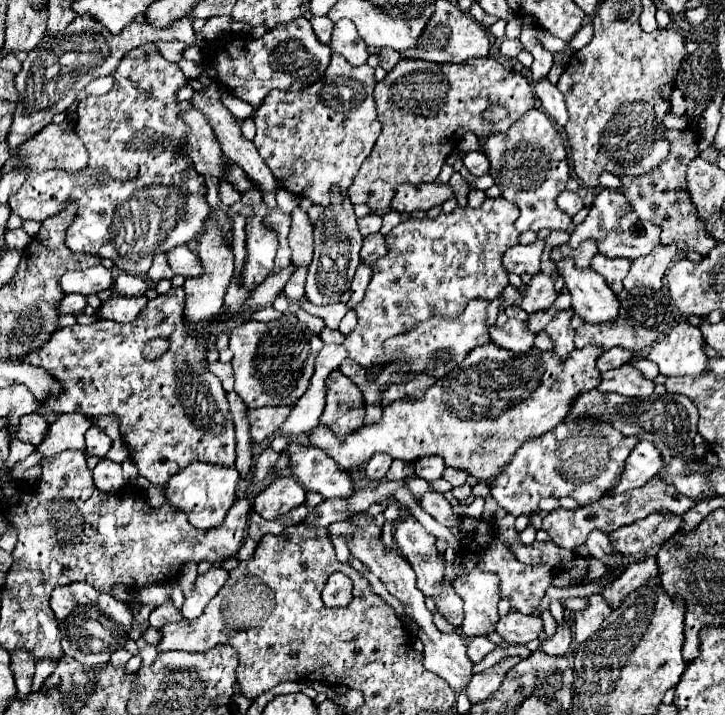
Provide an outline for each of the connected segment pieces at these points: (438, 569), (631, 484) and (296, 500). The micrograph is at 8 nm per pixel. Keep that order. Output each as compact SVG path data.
M403 513L399 523L395 523L395 541L401 555L409 561L417 575L417 587L425 597L431 597L437 605L437 611L455 627L461 627L461 597L457 597L453 585L445 585L445 559L435 547L435 537L429 535L421 523L415 521L411 513Z
M641 441L627 457L621 481L611 493L625 493L629 489L641 487L649 479L659 475L663 467L665 467L665 461L661 459L661 451L651 441Z
M289 475L277 477L271 485L267 485L255 499L253 499L253 511L261 517L273 521L279 515L285 515L287 511L299 507L305 501L305 489L299 481L295 481Z

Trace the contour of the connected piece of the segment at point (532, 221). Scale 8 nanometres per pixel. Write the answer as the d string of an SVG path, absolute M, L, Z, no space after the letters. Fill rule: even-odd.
M539 109L527 111L521 121L515 121L507 133L493 133L487 137L481 151L489 159L489 175L501 189L501 195L519 207L521 215L515 221L519 233L539 229L563 229L573 233L575 225L569 215L557 209L557 195L569 181L569 161L565 143L553 121Z

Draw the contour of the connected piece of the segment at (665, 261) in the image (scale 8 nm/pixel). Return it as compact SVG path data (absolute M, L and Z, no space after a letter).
M659 245L649 257L639 257L637 261L631 263L631 271L627 279L641 279L645 287L651 287L657 291L661 289L663 275L669 269L675 255L677 255L675 245Z

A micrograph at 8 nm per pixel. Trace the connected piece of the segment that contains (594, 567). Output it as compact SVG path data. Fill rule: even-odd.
M591 556L588 558L590 561L590 566L586 578L588 580L594 580L597 578L601 578L605 573L608 572L607 567L603 565L602 561L595 559L595 557Z

